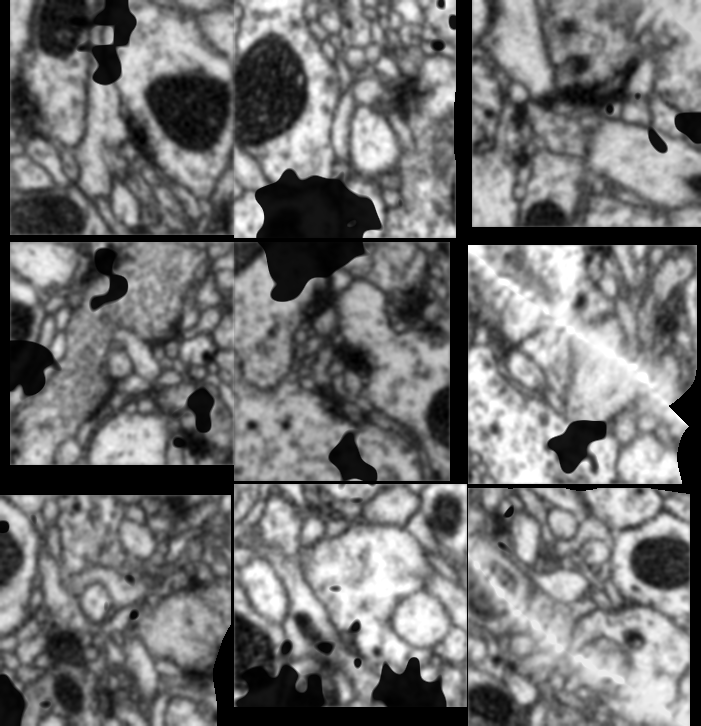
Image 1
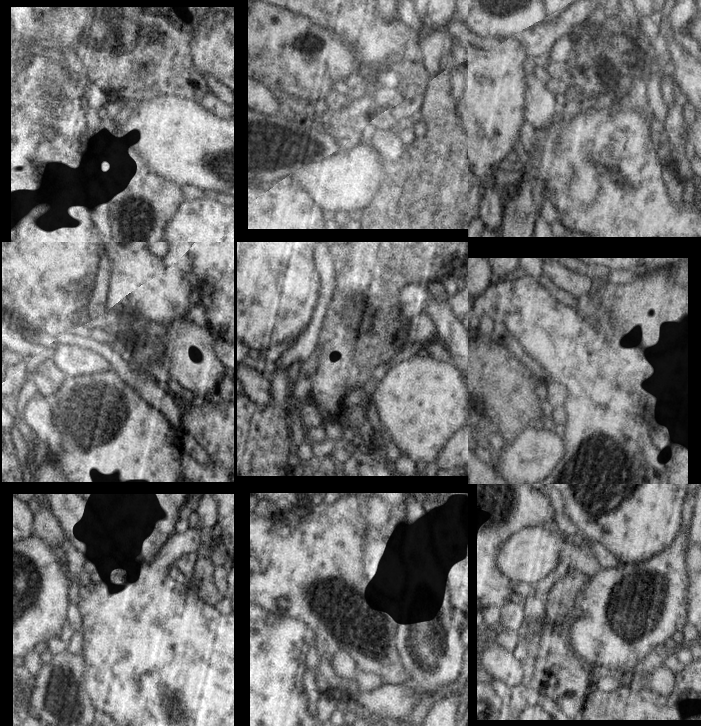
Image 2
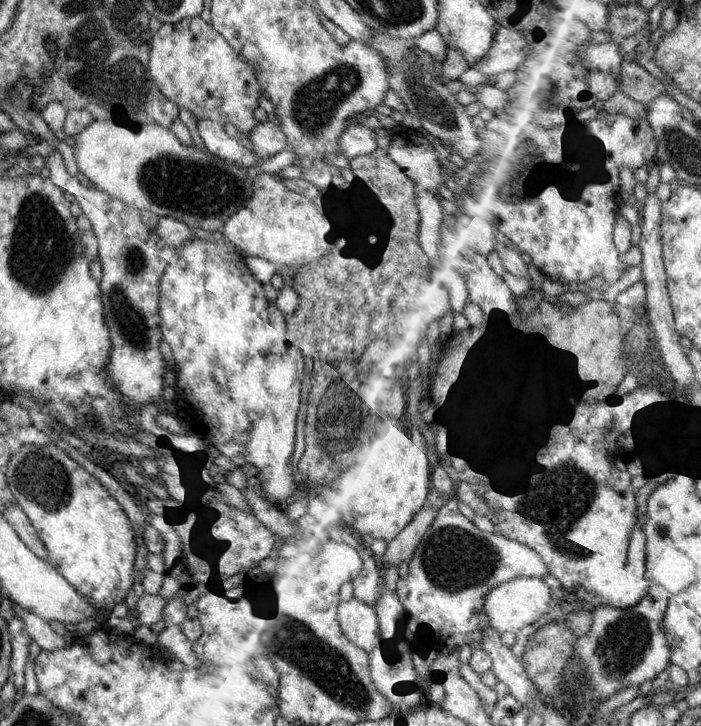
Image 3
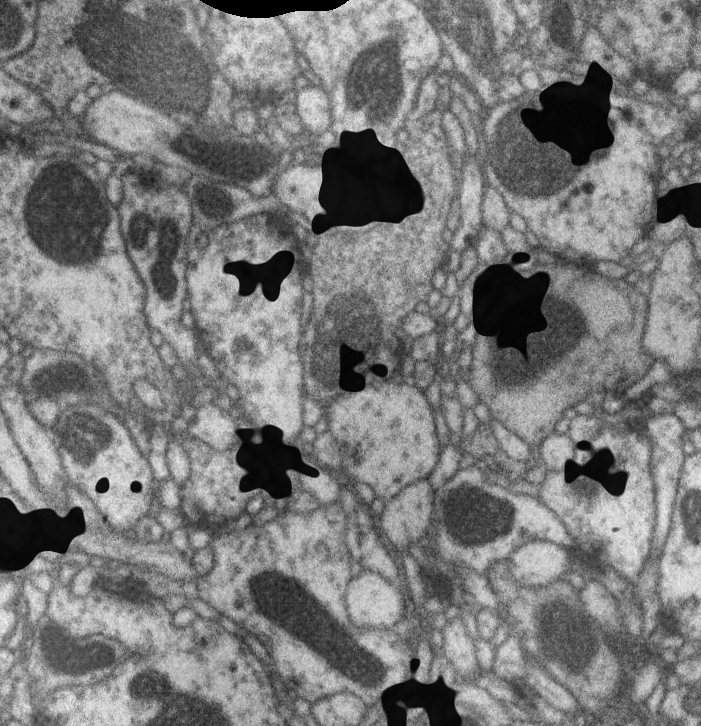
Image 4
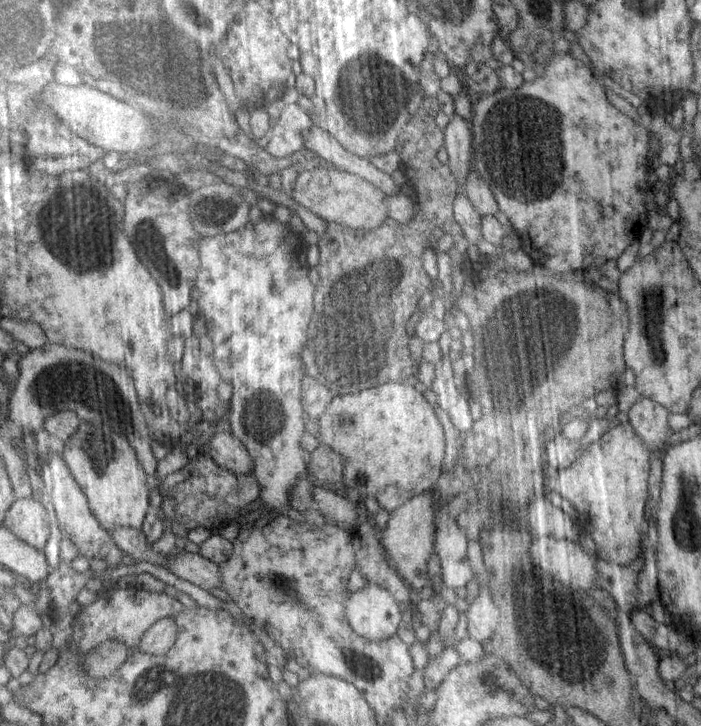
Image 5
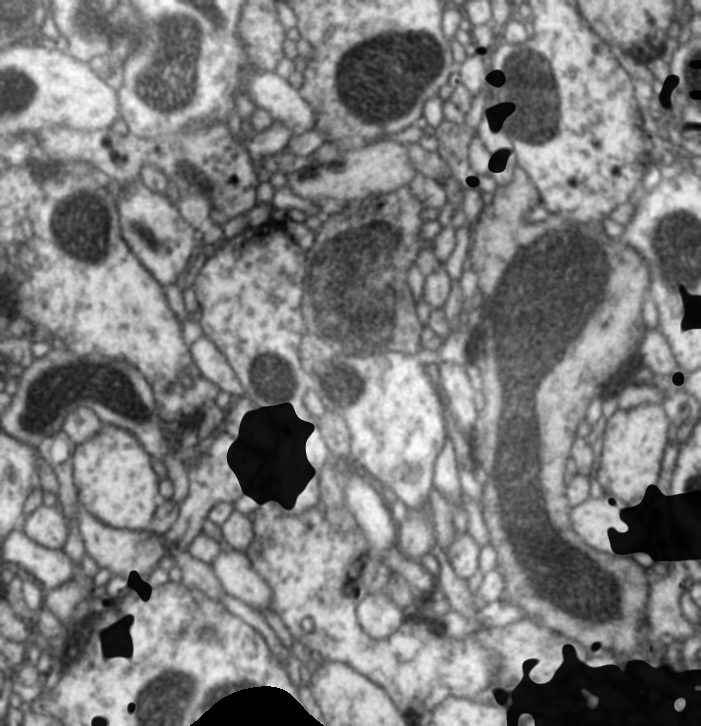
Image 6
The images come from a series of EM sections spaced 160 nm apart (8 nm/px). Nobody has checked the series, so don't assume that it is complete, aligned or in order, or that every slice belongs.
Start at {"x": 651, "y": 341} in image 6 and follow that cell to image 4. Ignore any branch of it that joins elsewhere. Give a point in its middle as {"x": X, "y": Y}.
{"x": 665, "y": 432}

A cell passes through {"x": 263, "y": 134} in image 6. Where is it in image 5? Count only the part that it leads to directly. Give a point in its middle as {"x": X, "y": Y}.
{"x": 287, "y": 139}

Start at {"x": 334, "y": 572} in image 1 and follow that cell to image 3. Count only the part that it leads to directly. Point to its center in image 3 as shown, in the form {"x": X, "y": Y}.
{"x": 455, "y": 563}

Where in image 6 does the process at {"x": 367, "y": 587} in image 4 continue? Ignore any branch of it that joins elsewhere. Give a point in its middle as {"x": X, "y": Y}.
{"x": 376, "y": 613}

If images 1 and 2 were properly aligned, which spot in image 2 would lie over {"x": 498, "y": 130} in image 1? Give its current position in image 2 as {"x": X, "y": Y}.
{"x": 81, "y": 115}

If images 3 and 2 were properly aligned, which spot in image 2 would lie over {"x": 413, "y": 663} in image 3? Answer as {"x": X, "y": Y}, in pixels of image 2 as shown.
{"x": 448, "y": 628}

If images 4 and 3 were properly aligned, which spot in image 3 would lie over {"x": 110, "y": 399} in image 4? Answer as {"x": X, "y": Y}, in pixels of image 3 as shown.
{"x": 69, "y": 451}

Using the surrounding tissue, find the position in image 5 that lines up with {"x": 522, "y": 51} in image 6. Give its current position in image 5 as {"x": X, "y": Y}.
{"x": 514, "y": 99}

